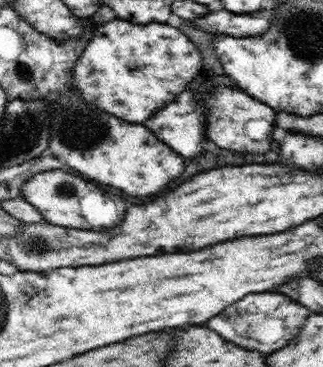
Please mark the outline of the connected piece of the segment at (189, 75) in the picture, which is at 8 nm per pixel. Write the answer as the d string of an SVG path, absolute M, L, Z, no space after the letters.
M121 18L96 25L71 73L71 88L92 107L131 121L145 123L159 109L175 101L201 73L201 52L179 28L167 23L136 24Z

